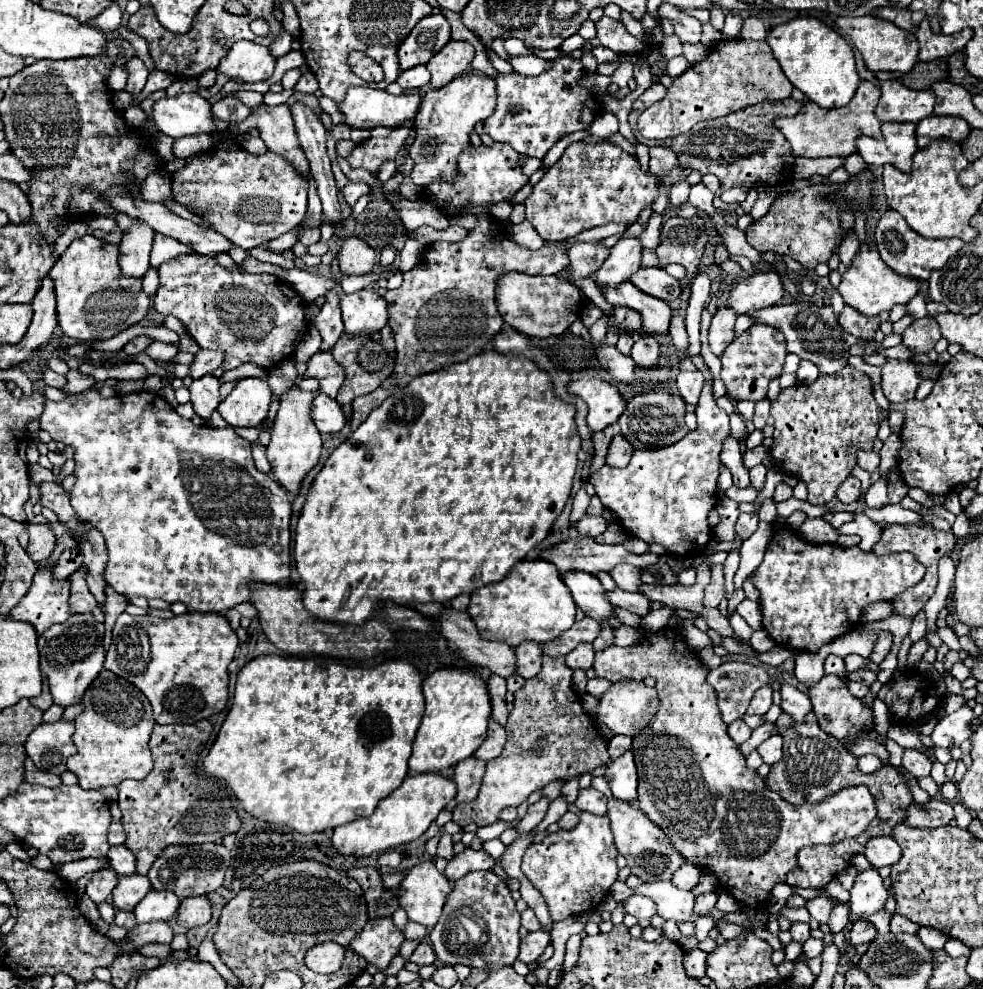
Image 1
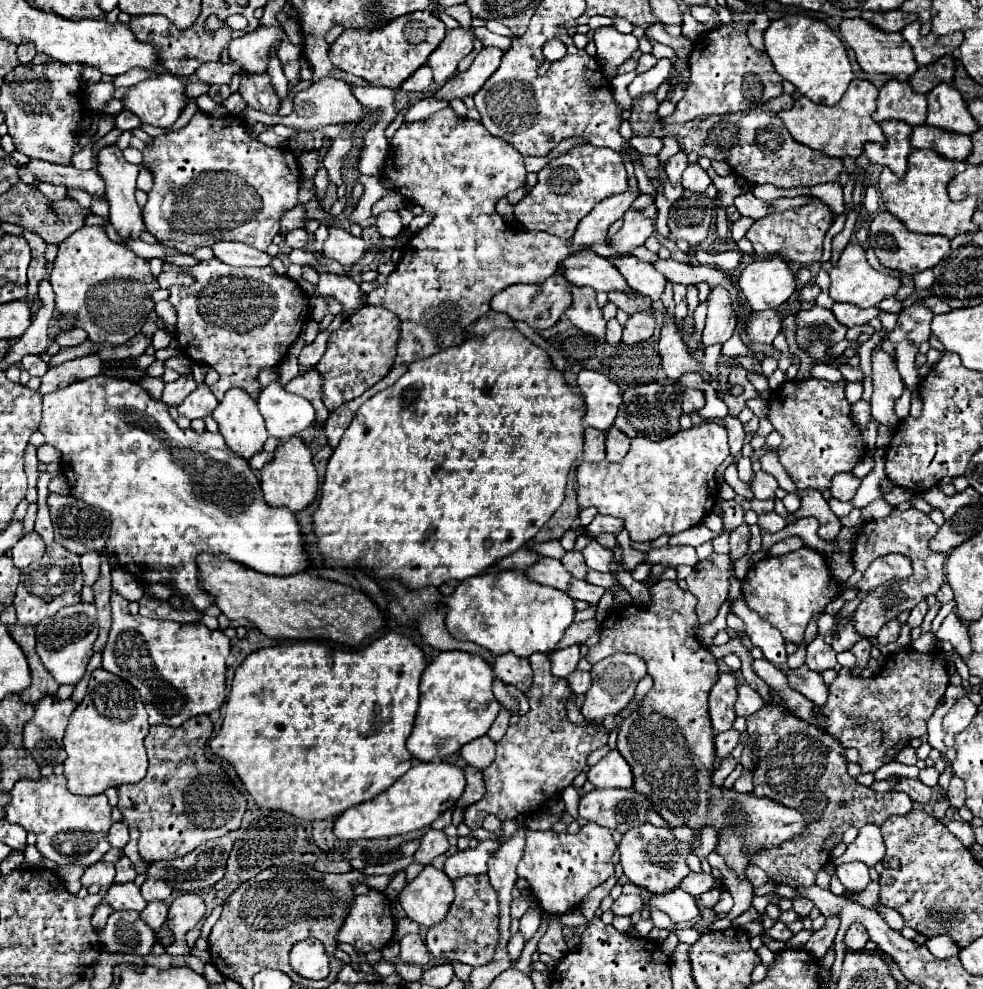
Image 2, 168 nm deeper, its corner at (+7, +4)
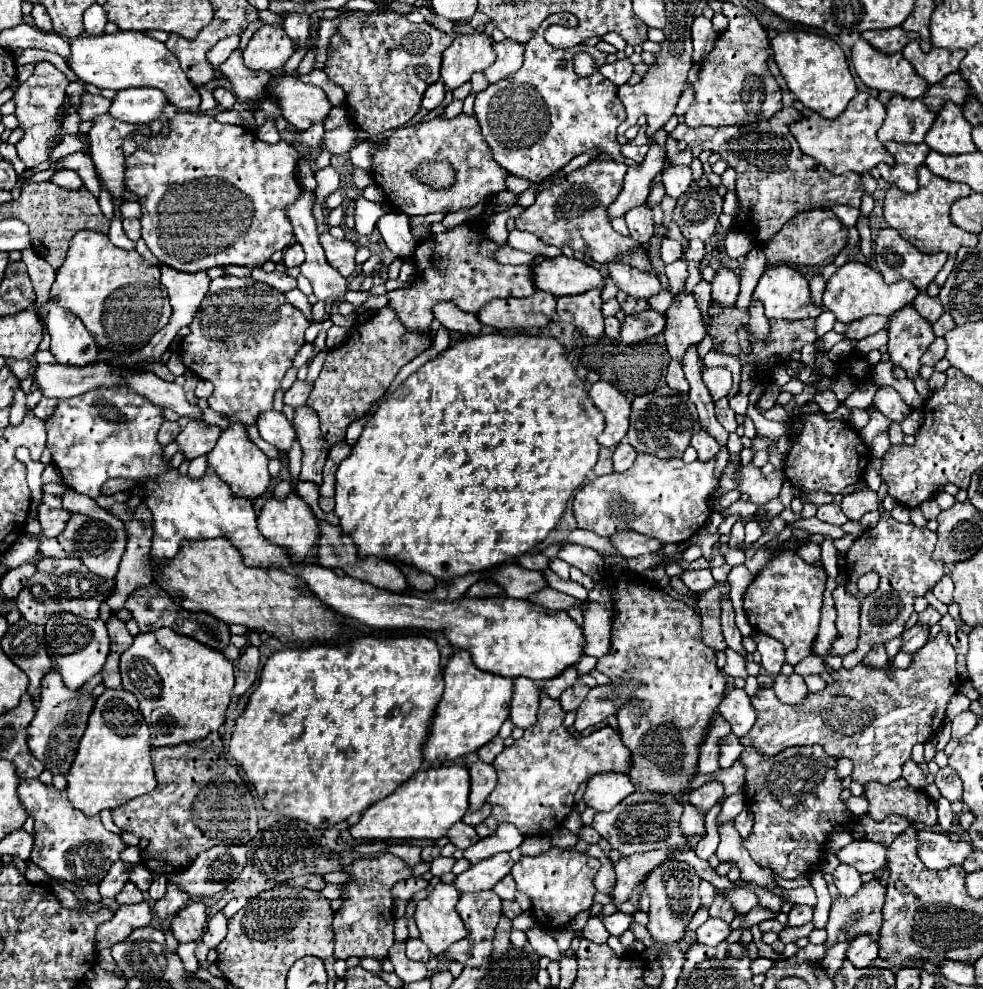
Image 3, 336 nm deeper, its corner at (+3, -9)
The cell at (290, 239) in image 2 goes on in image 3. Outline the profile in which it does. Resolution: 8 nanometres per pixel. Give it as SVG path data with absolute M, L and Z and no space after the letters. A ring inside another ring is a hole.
M294 242L286 252L284 252L284 264L288 268L292 266L300 266L304 262L304 252L302 252L302 246L298 242Z

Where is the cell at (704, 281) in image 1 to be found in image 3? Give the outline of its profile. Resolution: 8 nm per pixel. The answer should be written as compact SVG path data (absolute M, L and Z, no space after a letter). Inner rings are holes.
M638 454L628 472L612 472L578 488L574 496L578 528L592 530L598 536L612 536L614 532L630 528L664 544L686 542L710 520L712 494L718 490L714 468L716 458L686 464L682 458L660 460L652 454Z

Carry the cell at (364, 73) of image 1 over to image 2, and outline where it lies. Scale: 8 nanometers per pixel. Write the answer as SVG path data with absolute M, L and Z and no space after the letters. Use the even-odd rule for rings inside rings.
M430 11L406 13L398 19L386 23L386 27L374 27L374 31L344 31L330 47L328 55L334 67L362 77L374 87L400 89L400 85L422 65L426 65L428 55L444 39L444 23Z

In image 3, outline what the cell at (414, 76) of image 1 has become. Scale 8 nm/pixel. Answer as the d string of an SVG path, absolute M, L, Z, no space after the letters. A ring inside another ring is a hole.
M442 82L432 84L432 86L424 92L422 108L424 108L424 110L434 110L438 104L442 104L442 100L444 100L444 92L446 92L446 88L444 88Z

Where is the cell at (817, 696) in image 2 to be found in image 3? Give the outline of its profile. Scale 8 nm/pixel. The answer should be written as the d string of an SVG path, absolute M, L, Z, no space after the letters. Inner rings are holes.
M778 674L774 678L774 692L784 704L802 704L806 700L808 688L804 678L798 674L792 674L792 676Z

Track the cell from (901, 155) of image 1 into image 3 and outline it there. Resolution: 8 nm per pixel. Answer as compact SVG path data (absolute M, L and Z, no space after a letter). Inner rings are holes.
M886 142L886 150L894 156L894 166L878 164L880 176L888 184L896 184L902 192L914 192L918 188L916 168L924 162L926 152L930 148L926 144L898 144L898 142Z

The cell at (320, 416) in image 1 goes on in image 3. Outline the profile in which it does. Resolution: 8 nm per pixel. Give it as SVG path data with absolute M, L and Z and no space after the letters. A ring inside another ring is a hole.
M276 410L262 412L262 416L258 416L256 426L260 436L282 452L288 452L296 442L296 430L292 422L284 416L284 412L276 412Z

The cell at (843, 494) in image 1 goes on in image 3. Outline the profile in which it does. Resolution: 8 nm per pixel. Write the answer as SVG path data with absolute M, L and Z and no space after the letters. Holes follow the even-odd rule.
M870 488L846 494L842 498L842 512L848 516L848 520L860 520L866 512L878 510L880 502L878 502L878 494Z

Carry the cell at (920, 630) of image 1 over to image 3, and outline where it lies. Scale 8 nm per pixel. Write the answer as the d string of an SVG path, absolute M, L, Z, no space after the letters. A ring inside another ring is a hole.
M928 608L928 610L924 610L924 612L920 614L920 620L918 620L918 624L920 624L920 626L926 626L926 628L930 628L930 626L938 624L938 620L940 620L940 614L938 614L934 608Z

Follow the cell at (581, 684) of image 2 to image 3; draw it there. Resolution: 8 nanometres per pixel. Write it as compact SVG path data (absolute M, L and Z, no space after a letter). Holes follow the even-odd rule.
M578 680L574 686L570 686L570 688L560 696L562 708L564 708L566 712L576 710L576 708L584 702L584 698L586 698L588 692L590 692L590 686L586 686L586 684L582 684L582 682Z

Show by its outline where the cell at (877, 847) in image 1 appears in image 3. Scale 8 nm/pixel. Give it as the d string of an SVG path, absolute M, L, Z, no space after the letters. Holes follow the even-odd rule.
M854 840L836 856L840 862L854 866L858 872L876 872L886 866L886 846L880 842Z

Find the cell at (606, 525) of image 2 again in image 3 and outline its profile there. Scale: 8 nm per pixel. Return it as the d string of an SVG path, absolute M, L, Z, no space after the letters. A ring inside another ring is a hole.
M634 530L616 532L608 540L616 548L616 552L622 554L622 556L626 556L626 558L636 558L636 556L650 554L650 552L656 552L656 550L662 548L662 542L652 540L650 536L644 536L644 534L634 532Z

